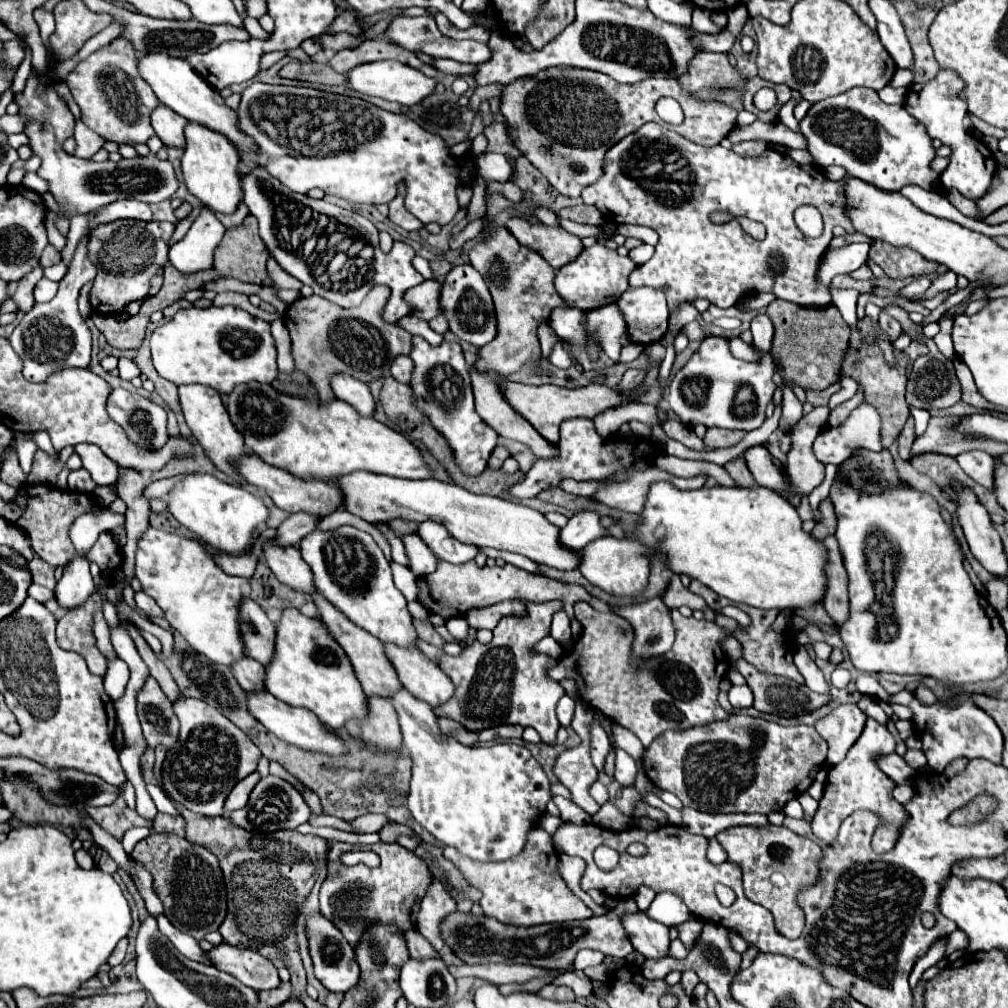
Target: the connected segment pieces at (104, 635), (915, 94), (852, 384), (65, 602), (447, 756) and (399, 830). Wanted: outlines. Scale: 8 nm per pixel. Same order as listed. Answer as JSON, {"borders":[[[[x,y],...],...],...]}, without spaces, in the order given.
{"borders":[[[[96,613],[96,619],[94,619],[94,635],[96,635],[96,639],[98,639],[98,647],[104,647],[106,657],[108,657],[108,659],[114,659],[114,657],[116,657],[116,651],[114,651],[114,647],[112,647],[110,629],[108,629],[102,613]]],[[[942,69],[938,73],[938,77],[934,77],[934,81],[910,87],[904,109],[926,127],[926,133],[932,139],[940,139],[942,145],[952,149],[950,163],[940,173],[940,185],[958,189],[964,197],[968,197],[972,201],[978,201],[982,197],[982,193],[986,193],[988,187],[990,187],[992,175],[996,171],[996,159],[994,159],[994,153],[990,153],[990,149],[980,139],[972,137],[962,125],[962,119],[968,113],[966,103],[958,97],[962,87],[964,87],[962,79],[956,73],[950,73],[950,71]]],[[[843,377],[840,381],[841,390],[833,394],[828,402],[830,412],[841,403],[851,399],[857,391],[858,385],[851,377]]],[[[76,557],[64,565],[64,575],[54,587],[54,595],[60,607],[64,609],[80,607],[92,597],[92,593],[96,593],[96,585],[88,565],[90,563],[84,557]]],[[[406,689],[398,691],[394,697],[392,697],[392,703],[396,707],[396,713],[400,717],[400,729],[402,729],[402,737],[404,737],[404,751],[408,753],[408,757],[412,759],[412,779],[410,779],[410,793],[408,793],[408,809],[412,813],[412,817],[416,819],[416,823],[420,823],[426,831],[430,831],[442,845],[448,845],[448,847],[454,847],[460,855],[464,857],[470,857],[474,861],[482,861],[482,863],[496,863],[496,861],[506,861],[506,859],[512,859],[512,857],[518,857],[522,853],[522,849],[526,847],[526,841],[528,841],[528,833],[536,827],[536,823],[540,823],[540,817],[546,813],[546,803],[552,799],[550,795],[550,779],[546,777],[544,769],[540,767],[540,763],[534,759],[534,755],[524,747],[524,745],[518,745],[518,743],[508,743],[508,741],[496,741],[496,743],[488,743],[488,745],[476,745],[476,747],[470,747],[470,745],[464,745],[460,743],[458,739],[450,737],[450,735],[444,735],[438,727],[438,717],[434,715],[434,711],[418,701],[414,695],[410,695]]],[[[394,821],[386,823],[386,827],[382,827],[382,829],[378,831],[380,841],[386,841],[386,843],[396,843],[398,837],[402,837],[402,835],[412,835],[412,833],[414,833],[414,831],[412,831],[410,827],[400,825],[400,823],[394,823]]]]}

